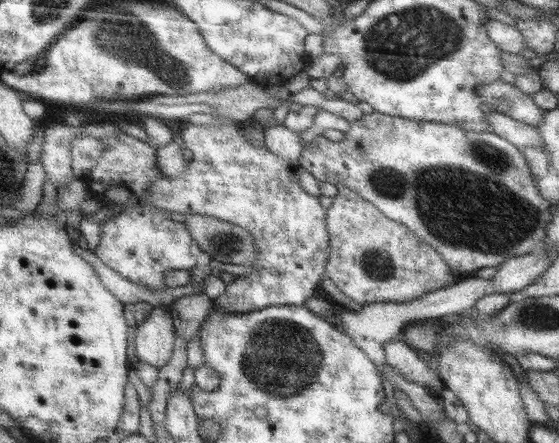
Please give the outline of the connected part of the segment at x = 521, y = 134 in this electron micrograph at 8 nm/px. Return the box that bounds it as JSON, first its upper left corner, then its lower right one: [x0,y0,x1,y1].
[487,112,542,148]

